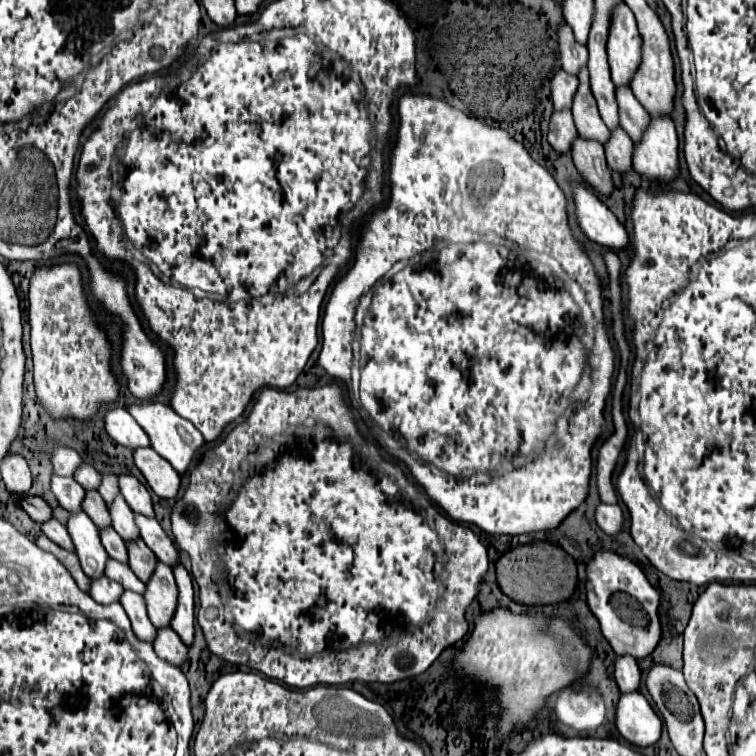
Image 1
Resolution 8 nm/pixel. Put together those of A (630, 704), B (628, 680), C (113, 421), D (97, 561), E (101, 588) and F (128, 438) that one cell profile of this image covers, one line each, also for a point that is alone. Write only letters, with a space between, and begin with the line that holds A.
A
B
C F
D
E

